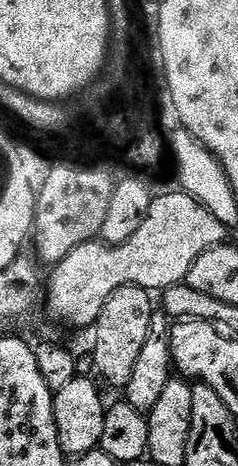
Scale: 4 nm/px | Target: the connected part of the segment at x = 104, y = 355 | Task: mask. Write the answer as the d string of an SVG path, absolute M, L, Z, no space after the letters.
M125 285L109 295L109 303L101 310L94 323L95 365L100 373L113 385L125 387L137 364L145 339L149 339L151 317L157 312L157 305L151 302L152 294L139 285Z

